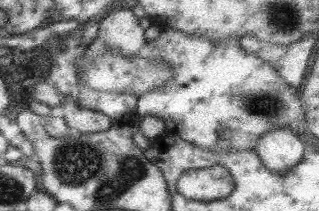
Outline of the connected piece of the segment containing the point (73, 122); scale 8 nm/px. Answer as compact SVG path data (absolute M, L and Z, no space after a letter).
M64 98L60 110L62 111L61 117L65 120L67 127L80 132L80 134L100 132L115 125L112 118L108 118L96 110L80 108L76 104L76 98Z

